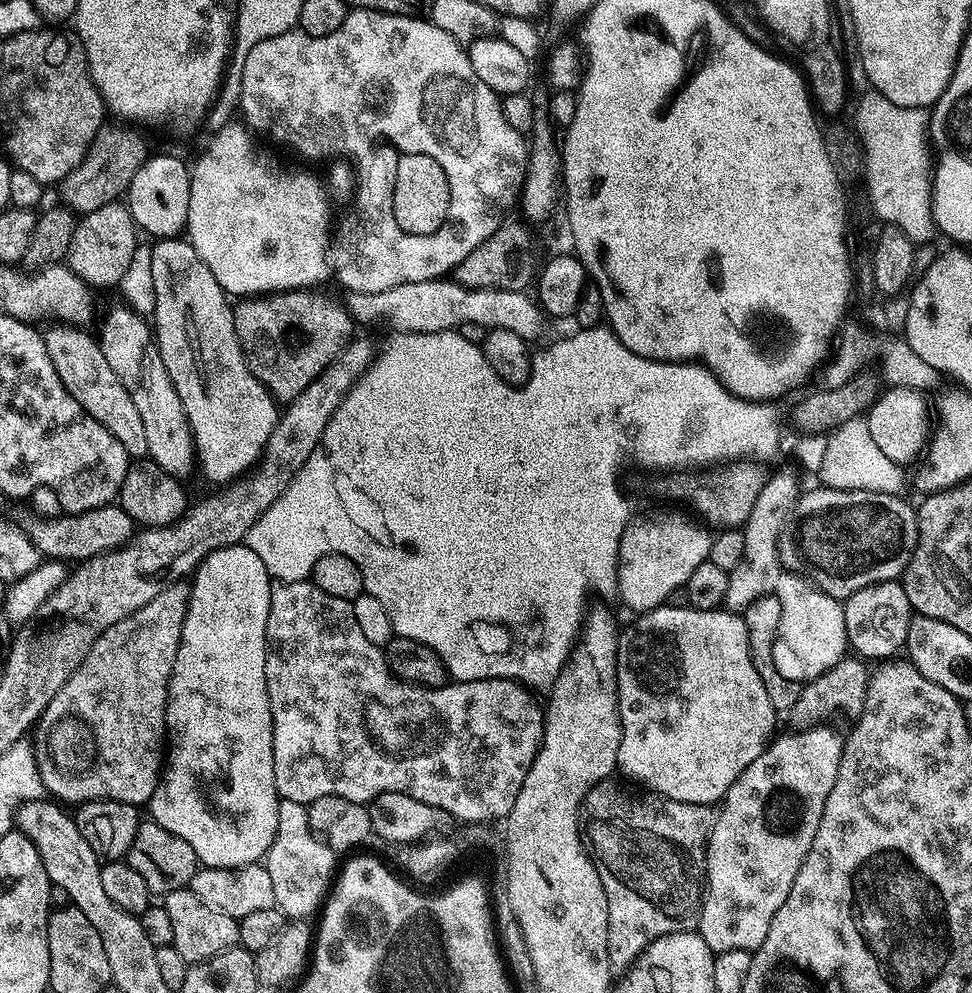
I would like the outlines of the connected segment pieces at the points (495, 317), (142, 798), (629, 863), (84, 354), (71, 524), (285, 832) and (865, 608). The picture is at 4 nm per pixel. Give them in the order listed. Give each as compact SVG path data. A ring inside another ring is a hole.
M441 278L439 280L427 280L426 282L406 282L402 286L394 286L390 290L382 290L378 294L366 294L365 292L348 292L346 298L346 307L349 312L352 313L353 321L359 322L360 320L364 324L370 324L374 320L382 319L383 317L388 320L393 320L396 327L401 333L407 334L409 332L420 332L420 333L432 333L432 332L445 332L445 331L453 331L457 329L464 322L475 322L478 325L482 325L485 328L491 330L493 328L502 328L504 330L511 330L516 335L518 335L523 340L527 341L529 344L535 343L535 340L538 339L544 332L546 328L546 322L548 322L543 309L540 307L539 303L535 302L535 299L525 291L511 291L509 289L496 289L496 288L484 288L484 289L474 289L468 288L466 286L461 285L455 280L451 280L448 278Z
M173 580L158 598L150 598L142 610L110 626L110 630L97 638L90 654L86 654L78 670L70 674L62 690L54 694L41 713L34 728L34 755L38 765L53 764L56 767L52 780L56 784L64 783L59 796L61 801L69 800L72 806L90 800L117 800L137 806L151 801L166 760L164 715L168 705L168 683L174 670L174 658L178 654L191 593L191 587L184 580Z
M601 780L586 794L580 807L580 835L594 870L598 870L598 878L602 878L602 890L606 890L608 960L613 973L623 974L658 938L699 929L700 909L706 895L704 858L718 812L711 804L678 802L657 796L651 790L631 792L614 781Z
M52 322L48 329L43 329L42 335L46 354L50 354L50 362L54 362L54 370L58 370L58 378L62 378L62 386L66 386L69 394L82 405L88 413L128 452L129 457L144 458L148 456L146 433L142 426L142 417L139 416L126 386L120 384L118 374L110 370L106 363L106 354L102 354L97 337L92 336L80 326L73 326L67 322Z
M116 502L94 510L59 515L53 520L40 520L37 524L27 525L26 528L28 537L32 539L34 546L38 546L41 557L49 560L83 562L101 556L116 548L123 548L138 528L136 521Z
M281 800L278 806L278 830L266 857L266 867L270 883L274 886L276 907L285 917L312 918L321 911L338 868L336 860L337 853L312 831L307 807L298 802Z
M899 579L862 586L862 590L850 594L848 599L843 601L843 606L848 642L851 651L857 657L884 662L895 657L899 653L896 651L899 648L901 651L907 645L914 613L910 606L910 598L906 598L906 590Z

